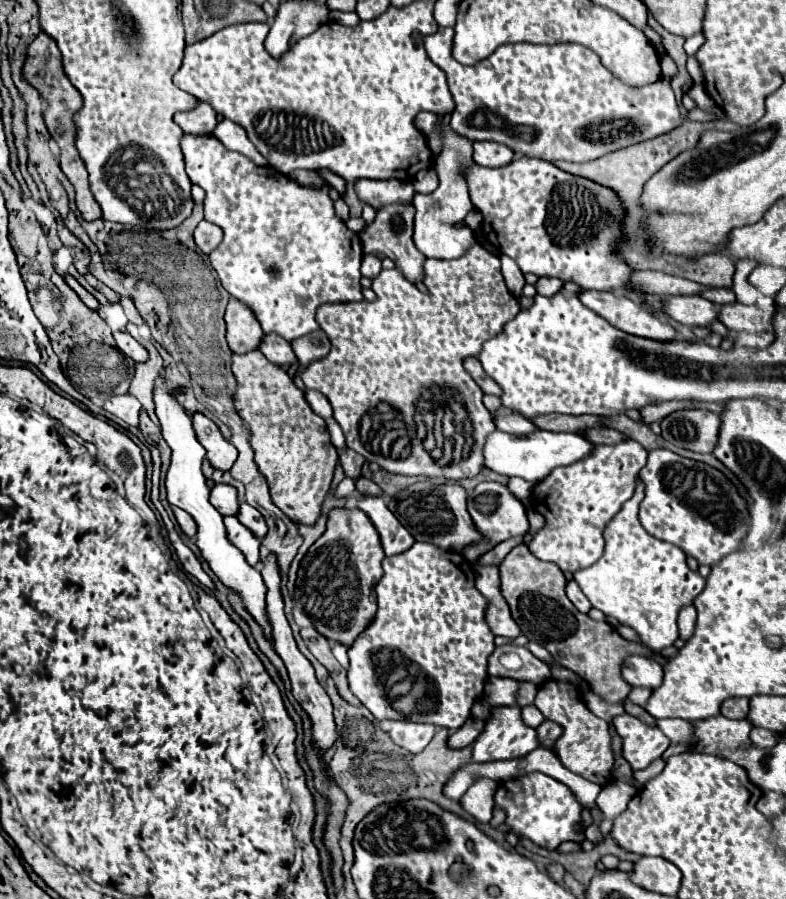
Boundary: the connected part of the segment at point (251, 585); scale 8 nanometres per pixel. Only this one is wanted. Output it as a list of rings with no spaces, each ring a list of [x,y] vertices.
[[[159,376],[157,382],[155,382],[155,412],[157,412],[157,418],[161,422],[163,438],[165,438],[165,442],[171,448],[171,464],[169,464],[167,478],[165,478],[165,488],[167,488],[167,500],[169,500],[169,504],[179,506],[187,514],[191,514],[191,518],[197,524],[195,544],[201,550],[203,560],[209,564],[211,572],[219,578],[219,582],[223,582],[223,586],[227,586],[229,590],[233,590],[233,592],[237,592],[241,596],[245,610],[255,618],[255,622],[263,630],[263,636],[273,644],[271,624],[269,624],[267,606],[265,606],[265,592],[267,592],[267,588],[265,588],[265,582],[261,578],[261,572],[257,572],[253,566],[249,566],[247,560],[245,560],[245,556],[227,540],[225,526],[223,526],[223,516],[209,504],[209,488],[207,488],[205,476],[201,472],[201,462],[205,458],[205,448],[197,442],[191,418],[177,404],[177,400],[171,396],[169,382],[165,382],[163,376]]]

